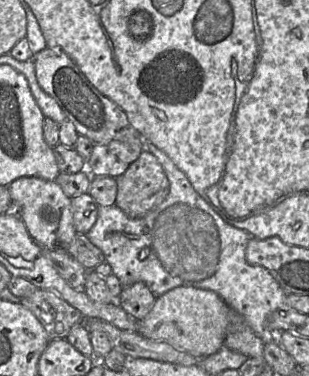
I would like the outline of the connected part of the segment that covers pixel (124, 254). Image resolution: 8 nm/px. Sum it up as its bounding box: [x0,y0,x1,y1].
[85,142,288,343]

